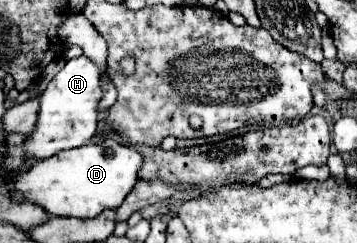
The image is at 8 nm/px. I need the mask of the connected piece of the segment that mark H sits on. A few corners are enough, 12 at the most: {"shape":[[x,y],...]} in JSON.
{"shape":[[75,57],[39,95],[27,167],[95,135],[99,69]]}

